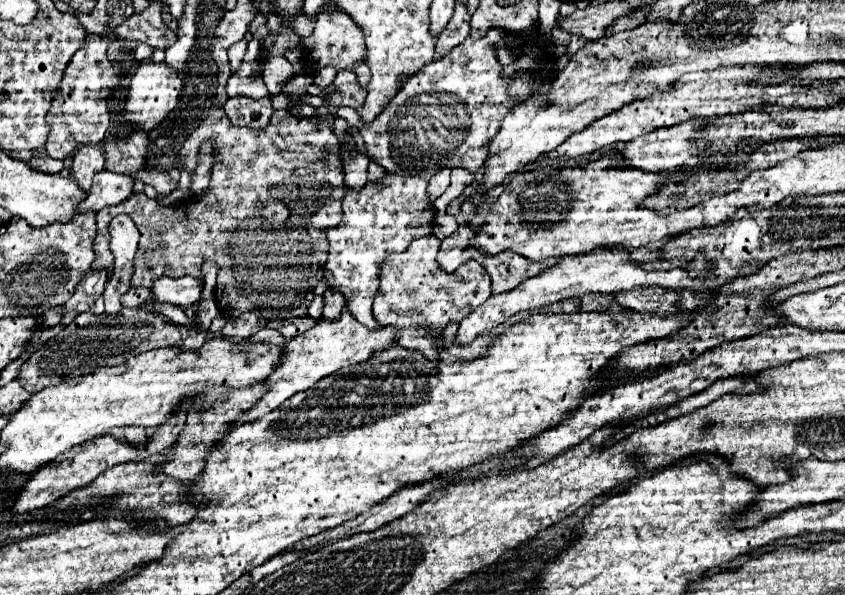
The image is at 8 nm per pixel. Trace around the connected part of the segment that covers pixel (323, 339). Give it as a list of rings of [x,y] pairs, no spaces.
[[[344,306],[338,320],[334,320],[334,322],[318,320],[314,328],[306,330],[304,334],[292,338],[286,344],[284,360],[264,380],[264,384],[268,384],[270,390],[264,394],[264,398],[252,410],[244,412],[240,422],[236,422],[234,426],[240,426],[244,422],[252,422],[256,418],[262,418],[264,414],[276,410],[286,398],[294,396],[296,392],[304,392],[304,390],[312,388],[320,378],[330,376],[340,368],[346,368],[346,366],[358,364],[358,362],[366,362],[372,356],[372,352],[378,352],[378,350],[386,348],[392,342],[396,342],[396,330],[394,328],[388,326],[388,328],[380,328],[380,330],[370,332],[368,328],[360,326],[358,320],[348,312],[348,306]]]

